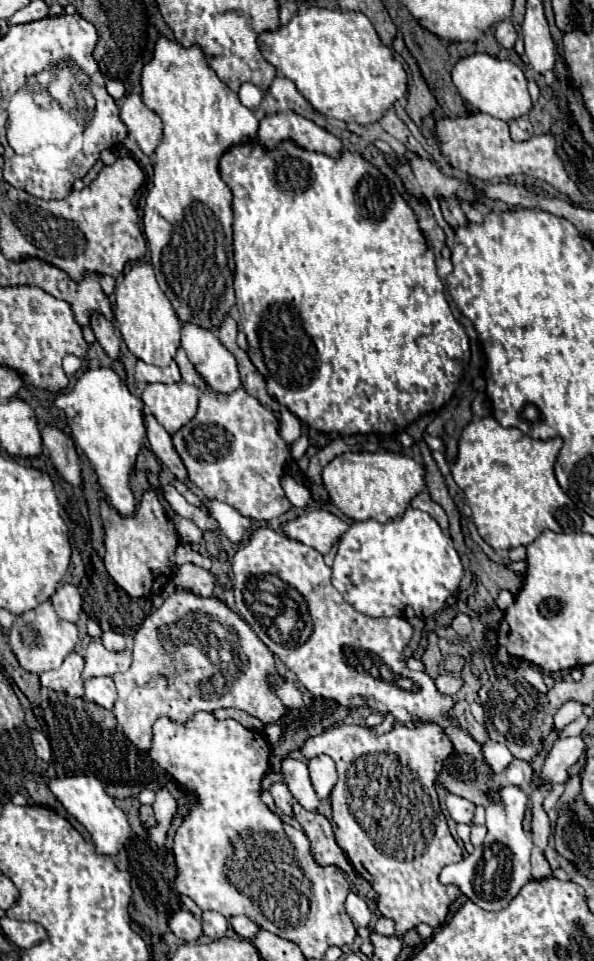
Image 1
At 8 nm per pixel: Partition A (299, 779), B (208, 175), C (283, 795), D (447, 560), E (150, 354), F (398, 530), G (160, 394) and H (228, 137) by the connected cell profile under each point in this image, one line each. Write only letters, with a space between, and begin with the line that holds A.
A
B H
C
D F
E
G

